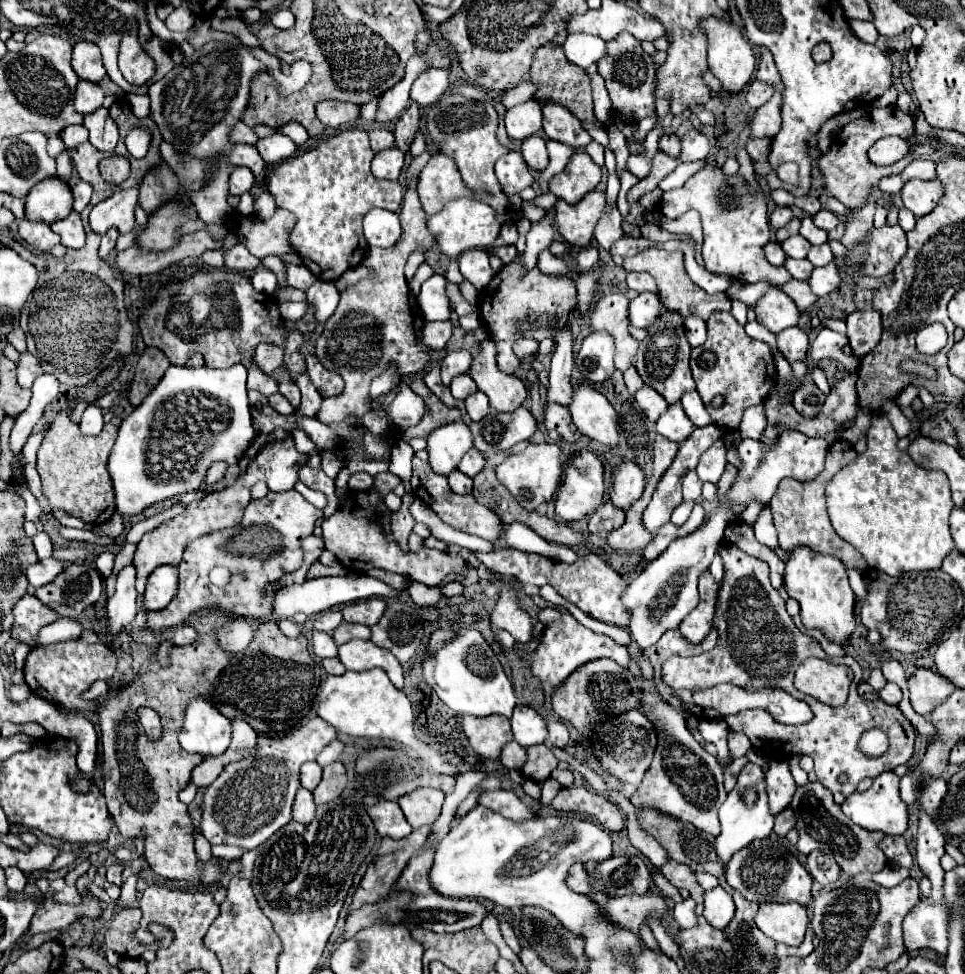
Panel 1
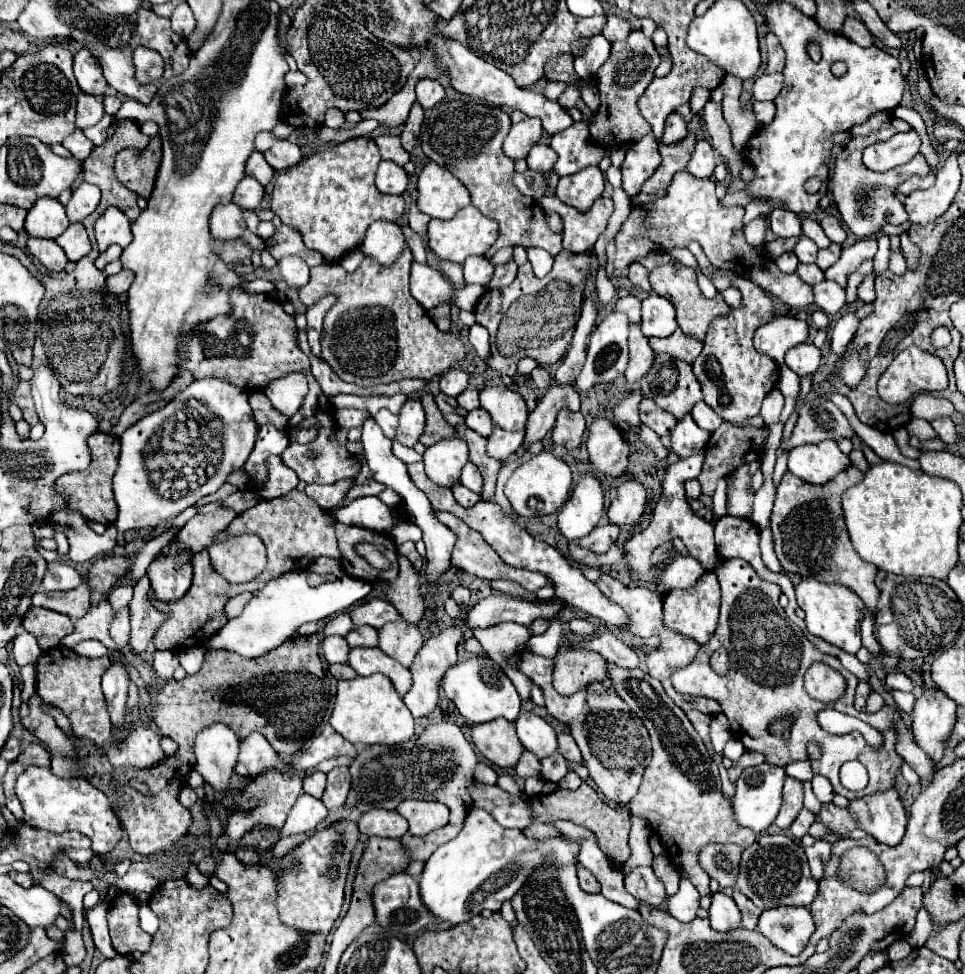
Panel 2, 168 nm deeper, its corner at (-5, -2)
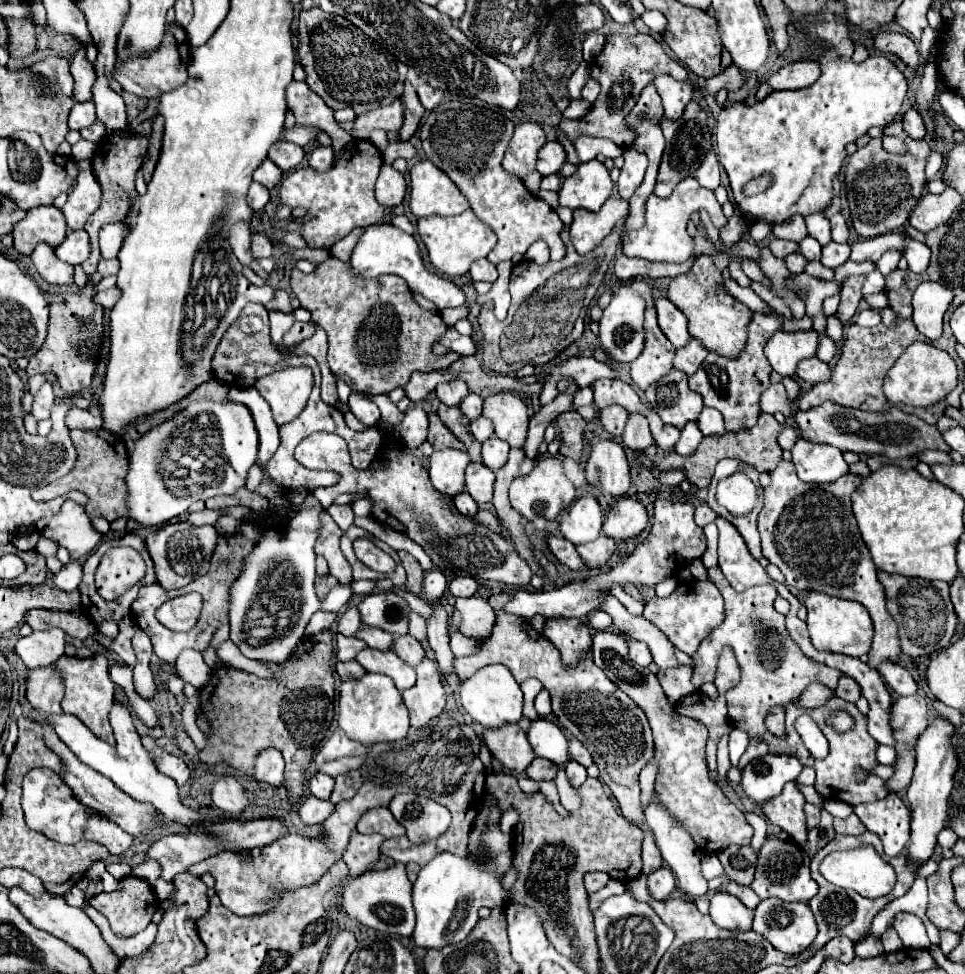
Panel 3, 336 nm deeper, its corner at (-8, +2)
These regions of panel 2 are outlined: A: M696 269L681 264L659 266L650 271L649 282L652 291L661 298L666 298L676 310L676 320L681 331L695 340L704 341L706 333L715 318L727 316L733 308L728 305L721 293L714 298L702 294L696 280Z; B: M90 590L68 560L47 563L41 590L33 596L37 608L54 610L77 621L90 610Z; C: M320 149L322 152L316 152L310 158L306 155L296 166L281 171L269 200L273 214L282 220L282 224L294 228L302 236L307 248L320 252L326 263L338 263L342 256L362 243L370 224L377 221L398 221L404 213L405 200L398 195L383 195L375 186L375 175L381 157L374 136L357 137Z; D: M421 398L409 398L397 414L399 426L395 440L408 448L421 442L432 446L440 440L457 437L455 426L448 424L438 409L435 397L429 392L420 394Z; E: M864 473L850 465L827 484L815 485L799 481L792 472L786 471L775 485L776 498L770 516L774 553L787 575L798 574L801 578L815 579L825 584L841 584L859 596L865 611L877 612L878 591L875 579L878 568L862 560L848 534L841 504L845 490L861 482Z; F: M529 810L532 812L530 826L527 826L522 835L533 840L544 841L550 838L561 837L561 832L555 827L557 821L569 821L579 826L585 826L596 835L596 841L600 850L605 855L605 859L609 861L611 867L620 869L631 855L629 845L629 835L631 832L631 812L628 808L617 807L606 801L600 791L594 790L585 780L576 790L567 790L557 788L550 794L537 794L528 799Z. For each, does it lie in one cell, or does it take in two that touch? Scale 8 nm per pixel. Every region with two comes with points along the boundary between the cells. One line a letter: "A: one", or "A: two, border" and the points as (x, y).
A: one
B: two, border (84, 583), (82, 582), (69, 590), (41, 590)
C: one
D: two, border (419, 399), (424, 412), (424, 429), (418, 438), (419, 440)
E: one
F: one

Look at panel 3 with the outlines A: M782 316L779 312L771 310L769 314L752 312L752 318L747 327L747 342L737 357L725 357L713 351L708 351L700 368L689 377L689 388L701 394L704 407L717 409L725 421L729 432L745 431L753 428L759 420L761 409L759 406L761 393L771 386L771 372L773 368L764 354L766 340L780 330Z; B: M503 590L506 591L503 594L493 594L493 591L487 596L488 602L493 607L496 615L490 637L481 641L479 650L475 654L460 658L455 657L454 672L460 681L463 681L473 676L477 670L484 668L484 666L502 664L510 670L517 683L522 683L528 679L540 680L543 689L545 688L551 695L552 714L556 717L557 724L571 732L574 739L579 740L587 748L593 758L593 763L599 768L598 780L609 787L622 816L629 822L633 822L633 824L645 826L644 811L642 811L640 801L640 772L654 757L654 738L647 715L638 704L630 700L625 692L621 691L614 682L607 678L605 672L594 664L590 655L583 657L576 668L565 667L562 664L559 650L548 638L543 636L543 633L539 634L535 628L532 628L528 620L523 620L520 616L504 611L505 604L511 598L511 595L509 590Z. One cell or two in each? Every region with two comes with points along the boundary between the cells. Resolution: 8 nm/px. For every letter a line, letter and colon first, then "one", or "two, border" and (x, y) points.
A: one
B: one

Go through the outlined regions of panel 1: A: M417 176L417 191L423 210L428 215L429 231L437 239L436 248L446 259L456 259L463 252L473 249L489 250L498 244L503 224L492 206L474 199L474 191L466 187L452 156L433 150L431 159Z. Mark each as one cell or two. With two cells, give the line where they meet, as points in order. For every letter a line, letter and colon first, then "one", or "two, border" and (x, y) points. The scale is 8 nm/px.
A: two, border (473, 197), (460, 196), (451, 198), (440, 210), (428, 216)

